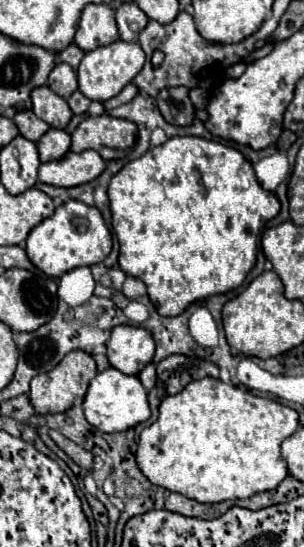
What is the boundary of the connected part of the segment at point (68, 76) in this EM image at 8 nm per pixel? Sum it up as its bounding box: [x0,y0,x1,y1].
[48,63,78,99]

